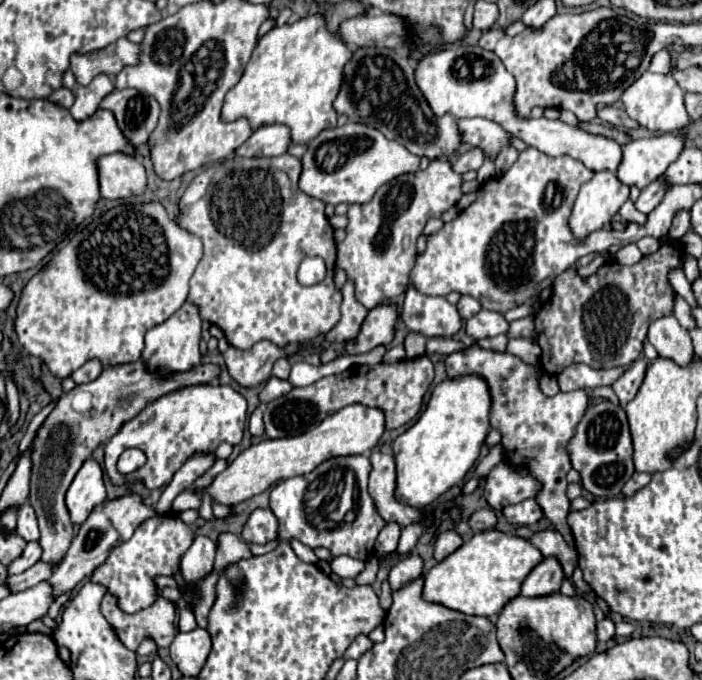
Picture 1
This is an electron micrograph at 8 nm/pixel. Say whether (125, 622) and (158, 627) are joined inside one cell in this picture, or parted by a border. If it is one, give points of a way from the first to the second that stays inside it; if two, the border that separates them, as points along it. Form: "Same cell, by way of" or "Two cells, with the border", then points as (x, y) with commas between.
Same cell, by way of (157, 626)

